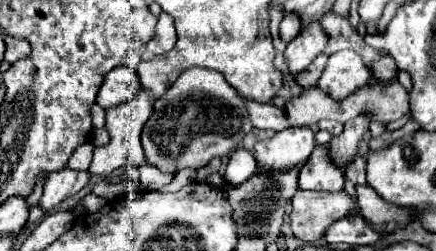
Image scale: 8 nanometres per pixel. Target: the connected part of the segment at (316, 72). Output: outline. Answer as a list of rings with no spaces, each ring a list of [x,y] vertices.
[[[319,55],[319,57],[315,57],[313,59],[313,63],[303,71],[303,73],[299,73],[297,77],[295,77],[295,81],[301,85],[301,87],[311,87],[313,83],[317,83],[319,81],[319,75],[323,73],[323,67],[327,65],[327,59],[329,59],[329,55]]]

